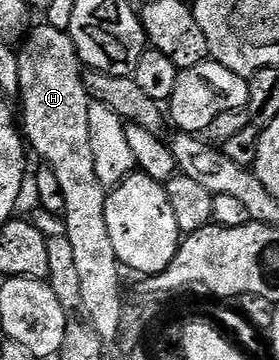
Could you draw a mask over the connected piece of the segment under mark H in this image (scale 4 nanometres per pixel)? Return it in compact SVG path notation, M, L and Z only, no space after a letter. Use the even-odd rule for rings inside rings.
M42 24L40 26L35 25L26 36L26 39L21 43L17 54L19 56L18 64L18 74L19 74L19 97L22 100L22 116L20 115L20 120L22 123L22 132L29 144L29 147L42 158L40 159L45 165L49 166L52 172L56 175L58 179L58 184L62 187L62 194L65 197L66 208L63 212L63 218L67 224L67 232L65 238L70 240L70 244L73 245L73 255L74 261L77 267L78 280L81 282L81 294L82 302L84 306L85 315L88 321L91 323L95 331L98 332L100 341L105 344L114 344L119 341L120 328L121 328L121 316L124 314L125 303L122 300L122 294L120 292L120 278L118 272L120 272L120 265L117 260L117 254L114 252L114 244L111 243L110 232L106 229L106 214L105 214L105 200L107 198L108 192L105 186L98 180L98 174L94 167L94 152L90 143L90 126L89 126L89 108L91 106L91 98L88 97L86 92L84 78L82 73L82 63L78 57L78 52L75 48L75 44L69 33L65 29L58 29L54 26L48 24Z

